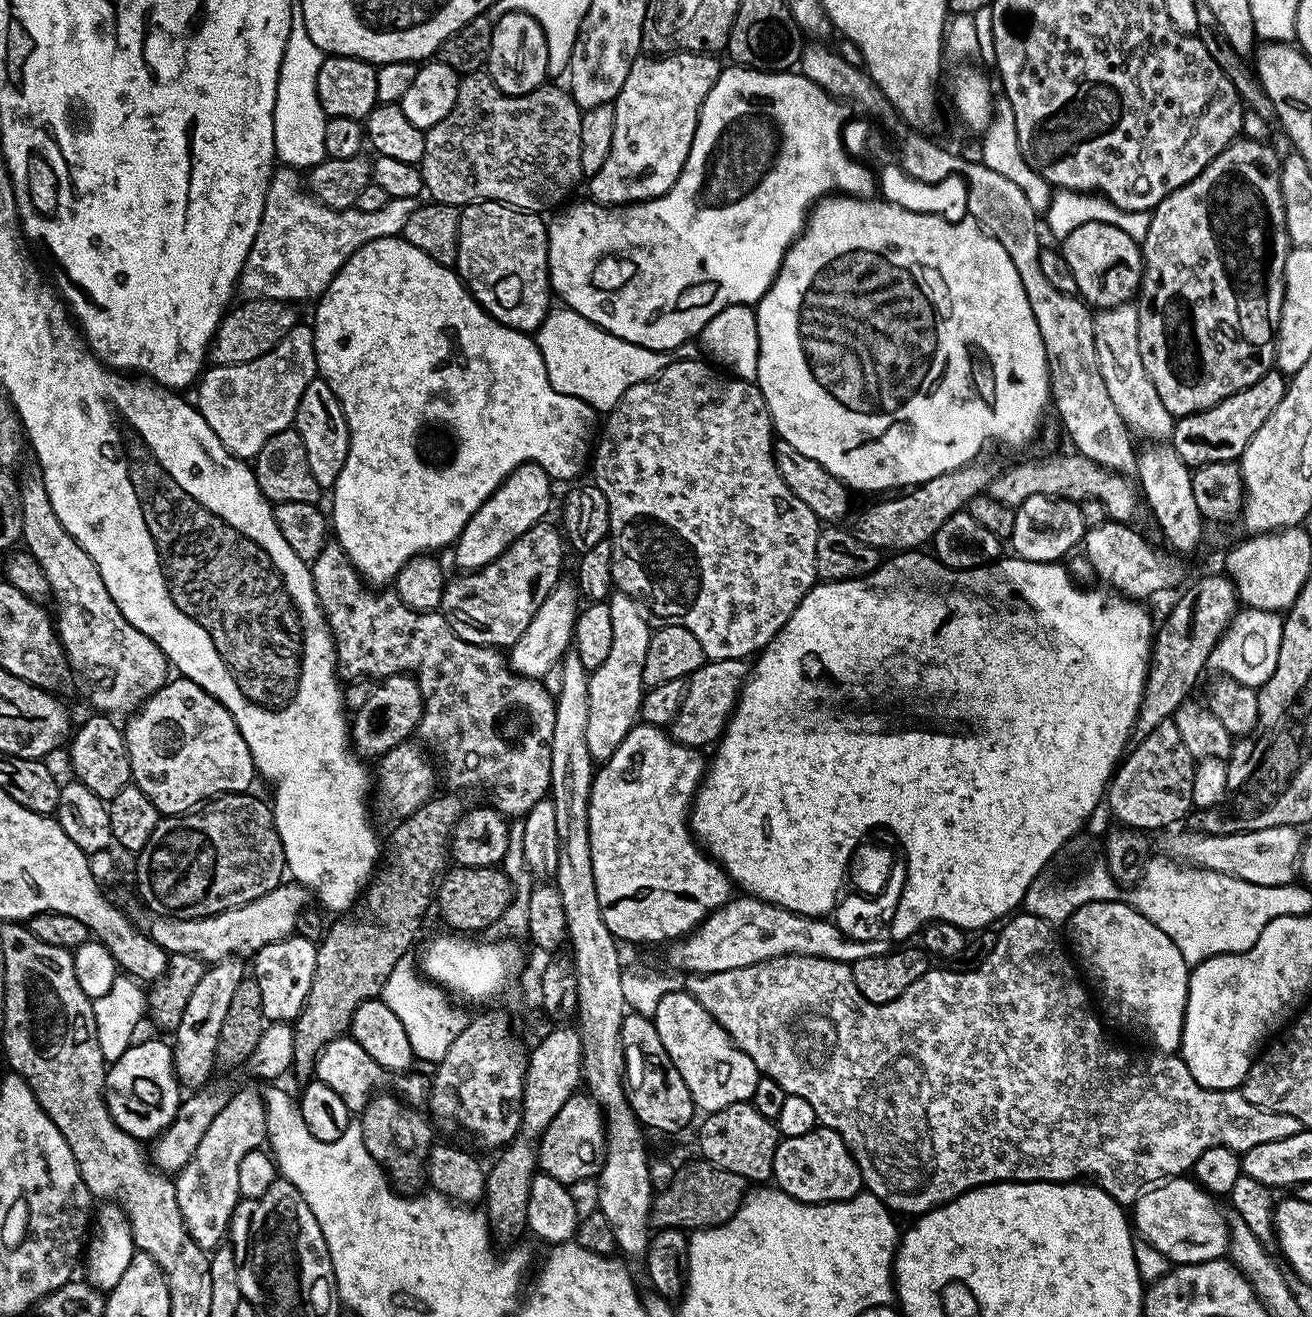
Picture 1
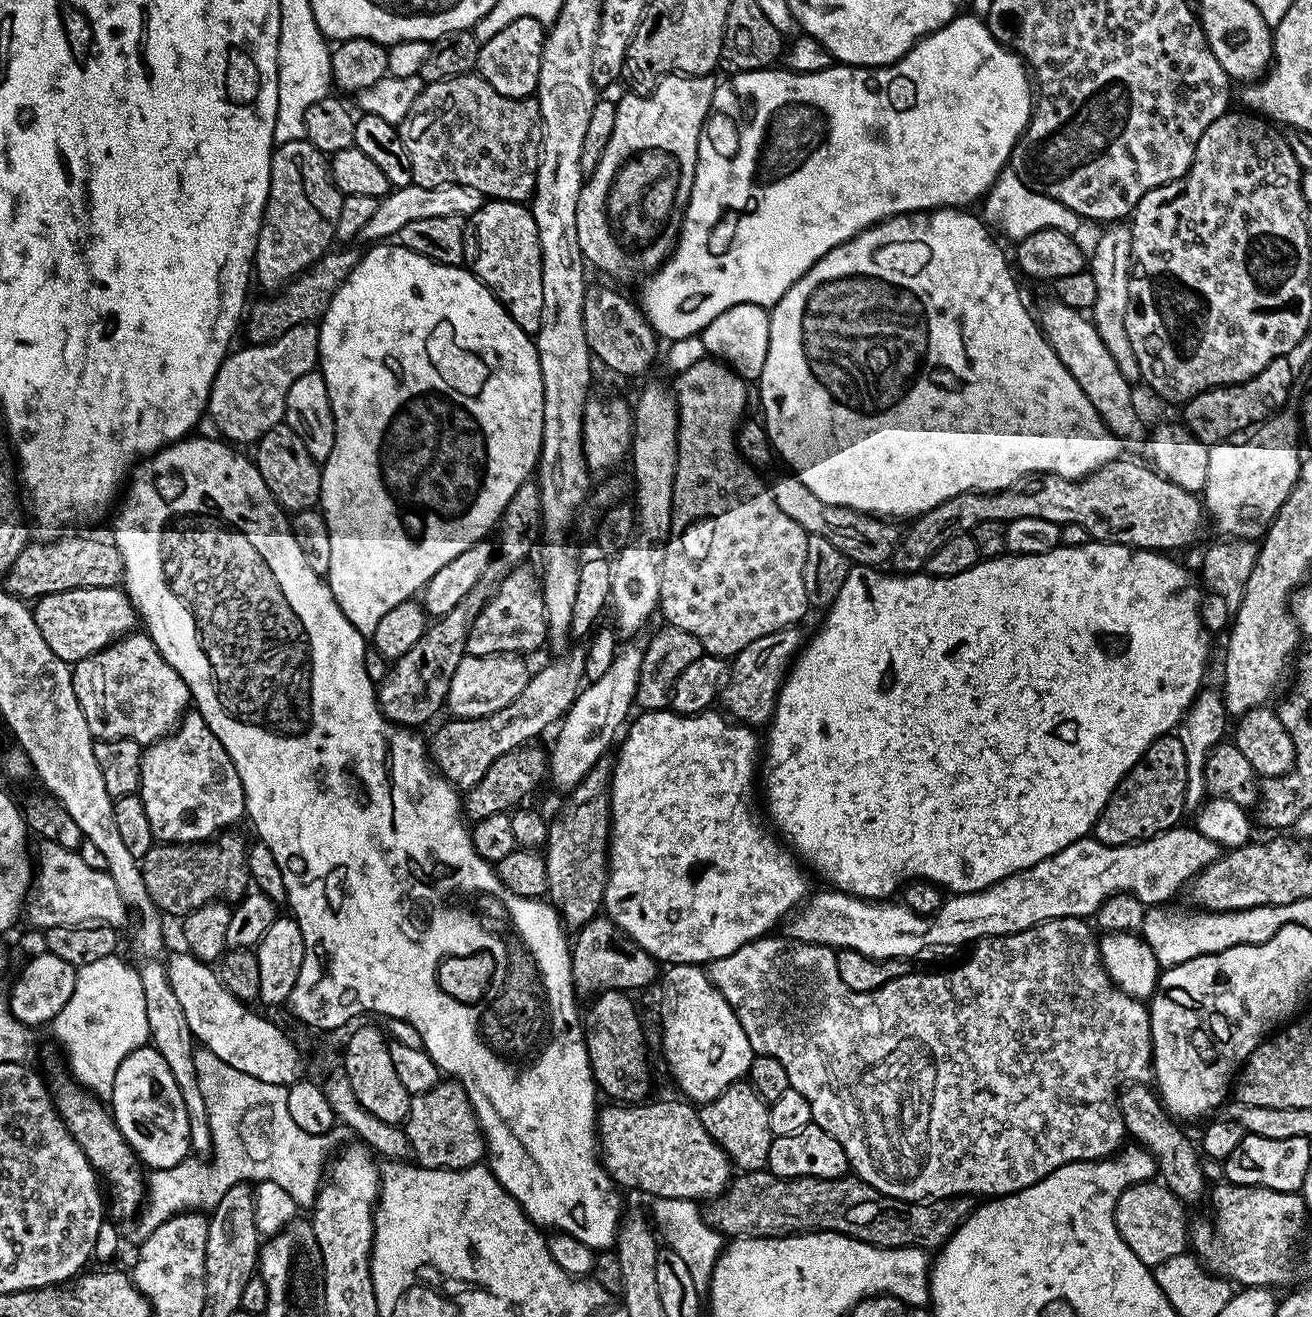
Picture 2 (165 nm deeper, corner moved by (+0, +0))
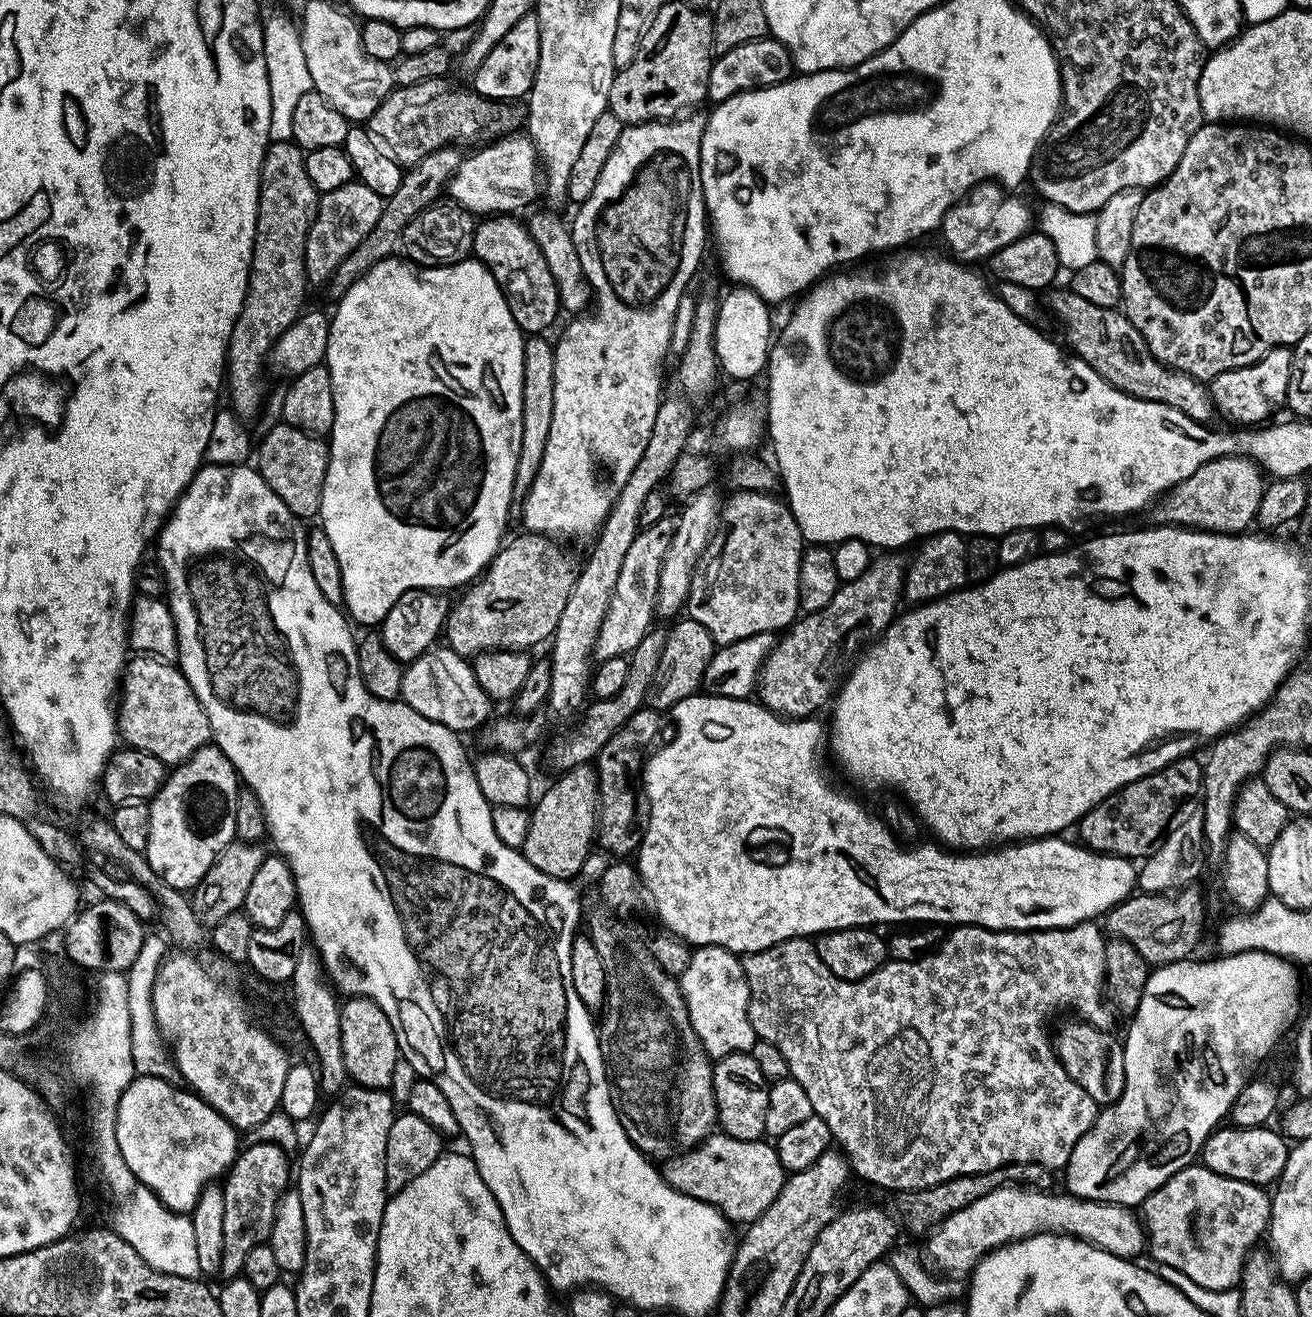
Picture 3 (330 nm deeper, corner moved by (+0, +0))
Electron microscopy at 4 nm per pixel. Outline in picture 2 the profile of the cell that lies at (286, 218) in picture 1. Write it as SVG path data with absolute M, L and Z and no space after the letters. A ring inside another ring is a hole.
M411 183L404 188L392 188L388 195L377 203L374 218L370 218L366 226L362 226L359 239L368 240L367 242L384 242L395 237L396 232L402 230L402 226L407 226L410 222L421 220L421 218L446 218L447 216L467 218L473 216L485 203L486 197L470 186L443 184L427 188Z

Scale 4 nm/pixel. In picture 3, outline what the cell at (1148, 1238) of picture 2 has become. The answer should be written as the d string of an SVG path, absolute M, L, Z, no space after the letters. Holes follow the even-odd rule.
M1019 1186L990 1190L990 1194L978 1198L978 1202L970 1202L970 1206L962 1206L962 1210L950 1214L927 1233L927 1263L940 1274L968 1274L988 1252L1003 1244L1035 1236L1038 1232L1077 1236L1087 1244L1098 1246L1123 1260L1132 1260L1139 1252L1145 1251L1144 1225L1141 1217L1131 1212L1133 1209L1129 1205L1111 1204L1105 1200L1080 1200L1071 1194L1063 1195L1059 1196L1056 1190L1039 1192L1037 1188Z

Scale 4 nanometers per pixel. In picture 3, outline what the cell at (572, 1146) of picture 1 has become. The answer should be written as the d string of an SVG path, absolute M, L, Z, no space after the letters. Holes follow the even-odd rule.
M711 1134L667 1163L663 1165L662 1175L671 1188L714 1206L736 1226L753 1224L772 1205L774 1198L778 1198L786 1179L786 1170L775 1147L764 1138L739 1140Z

